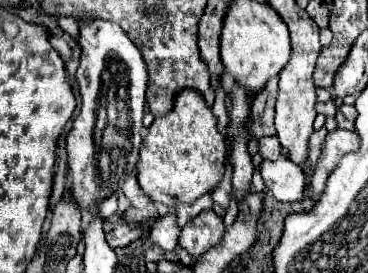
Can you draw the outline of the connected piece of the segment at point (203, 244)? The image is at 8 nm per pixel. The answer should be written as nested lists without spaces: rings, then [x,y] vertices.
[[[204,210],[192,222],[188,222],[178,238],[178,244],[190,252],[190,256],[200,256],[208,248],[220,242],[224,234],[224,222],[214,210]]]

